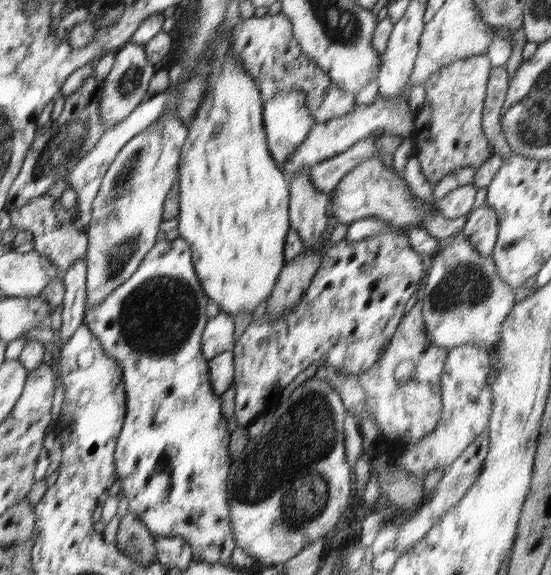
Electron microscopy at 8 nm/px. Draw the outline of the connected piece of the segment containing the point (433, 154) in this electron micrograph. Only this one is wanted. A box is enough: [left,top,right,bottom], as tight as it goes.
[410,54,491,188]

